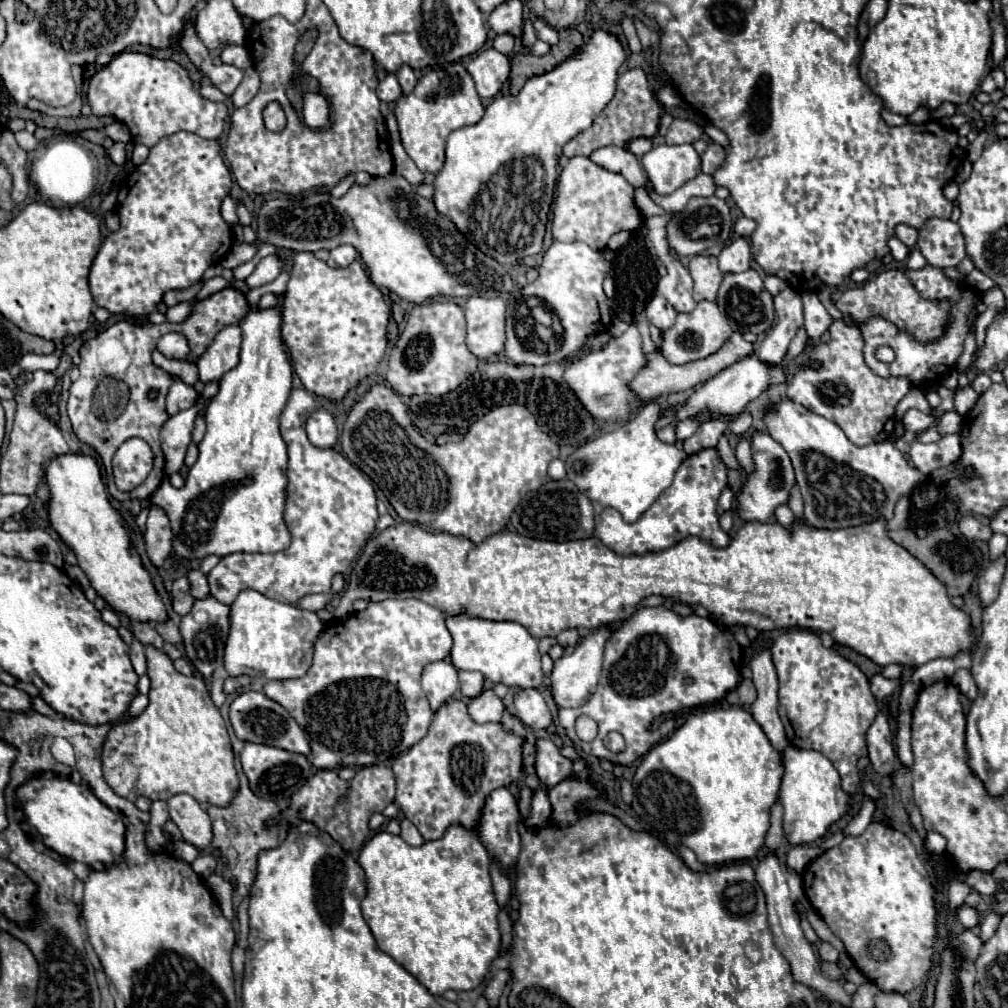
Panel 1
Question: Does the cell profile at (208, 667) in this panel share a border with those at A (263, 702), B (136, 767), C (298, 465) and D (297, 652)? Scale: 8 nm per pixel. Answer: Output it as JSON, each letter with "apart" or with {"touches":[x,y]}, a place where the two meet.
{"A":"apart","B":{"touches":[201,676]},"C":{"touches":[218,600]},"D":{"touches":[226,637]}}

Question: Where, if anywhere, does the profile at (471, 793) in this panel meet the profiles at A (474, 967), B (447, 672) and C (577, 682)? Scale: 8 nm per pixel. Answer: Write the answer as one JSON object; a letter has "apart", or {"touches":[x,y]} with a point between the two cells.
{"A":{"touches":[448,827]},"B":{"touches":[443,703]},"C":"apart"}

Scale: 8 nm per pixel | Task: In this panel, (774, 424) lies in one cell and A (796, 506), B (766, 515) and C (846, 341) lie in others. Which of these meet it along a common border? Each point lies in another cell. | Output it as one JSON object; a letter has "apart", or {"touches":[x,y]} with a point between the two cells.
{"A":{"touches":[802,501]},"B":{"touches":[786,454]},"C":{"touches":[835,423]}}

